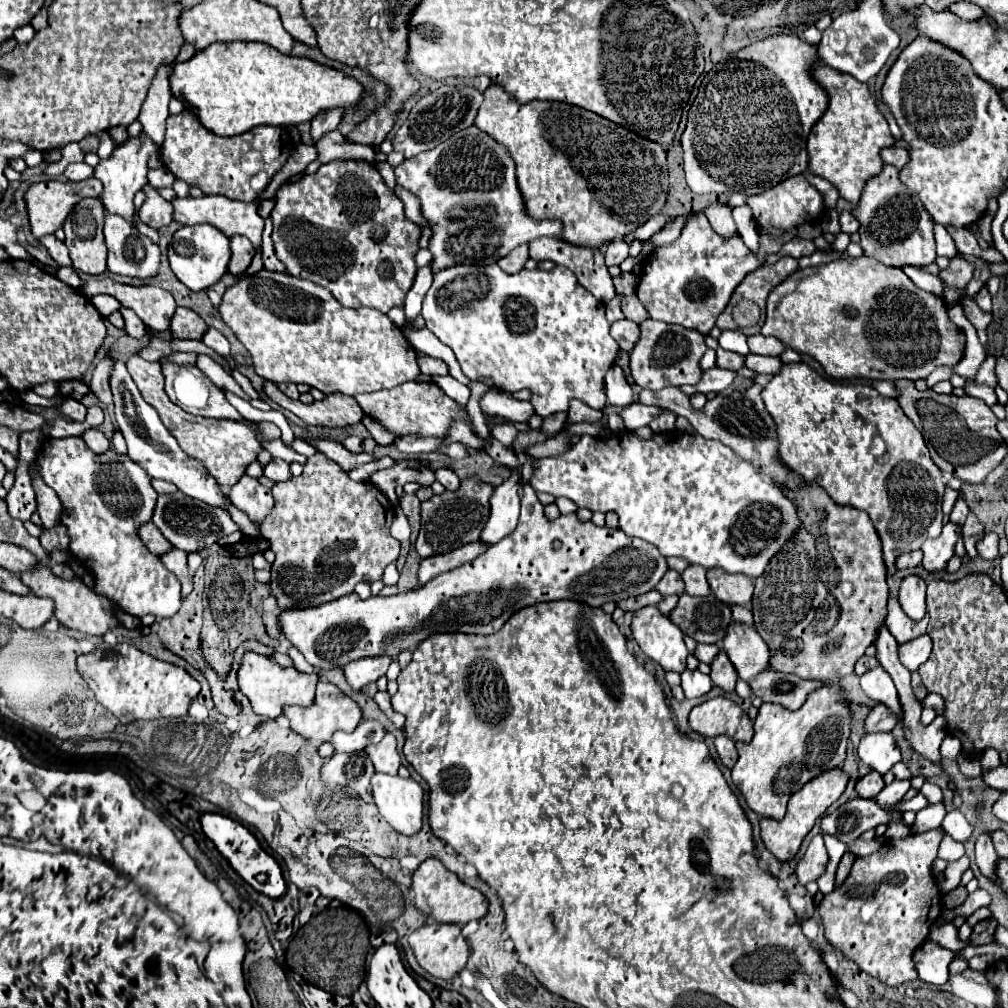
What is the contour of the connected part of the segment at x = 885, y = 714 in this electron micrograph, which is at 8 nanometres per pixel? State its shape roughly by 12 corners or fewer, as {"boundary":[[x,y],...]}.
{"boundary":[[882,703],[866,717],[866,733],[892,731],[896,717]]}

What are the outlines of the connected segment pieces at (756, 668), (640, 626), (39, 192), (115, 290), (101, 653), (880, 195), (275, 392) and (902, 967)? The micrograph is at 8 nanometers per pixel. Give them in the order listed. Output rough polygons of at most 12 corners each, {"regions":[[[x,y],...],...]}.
{"regions":[[[728,625],[724,651],[738,677],[768,669],[768,645],[750,625]],[[658,607],[634,613],[632,637],[664,671],[684,673],[684,633]],[[46,181],[26,191],[32,233],[60,229],[84,197],[102,185]],[[86,279],[90,299],[112,295],[156,333],[168,331],[174,297],[150,285]],[[128,643],[78,657],[124,725],[184,717],[200,683]],[[884,165],[852,215],[864,255],[926,267],[932,215]],[[276,383],[264,393],[308,425],[346,427],[364,417],[354,397],[334,393],[304,405]],[[944,829],[858,857],[818,905],[826,939],[886,985],[942,913]]]}

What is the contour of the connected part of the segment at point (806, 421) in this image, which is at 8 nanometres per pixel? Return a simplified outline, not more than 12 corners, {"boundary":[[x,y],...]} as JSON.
{"boundary":[[788,363],[782,461],[870,515],[888,575],[942,531],[944,475],[896,399]]}

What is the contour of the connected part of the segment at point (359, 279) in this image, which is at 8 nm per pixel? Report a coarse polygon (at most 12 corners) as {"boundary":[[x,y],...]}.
{"boundary":[[368,161],[280,187],[276,257],[344,307],[402,307],[422,227]]}

